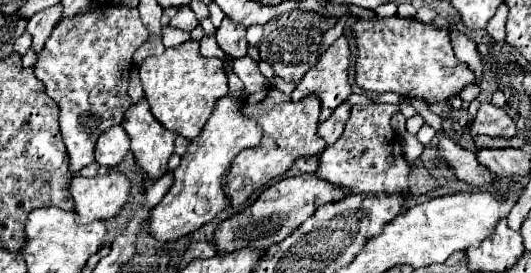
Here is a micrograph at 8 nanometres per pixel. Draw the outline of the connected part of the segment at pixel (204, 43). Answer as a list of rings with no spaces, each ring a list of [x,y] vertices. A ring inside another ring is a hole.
[[[215,35],[204,36],[200,41],[200,53],[204,57],[217,57],[223,61],[223,66],[228,69],[229,63],[225,60],[225,53],[221,50],[217,44]]]

